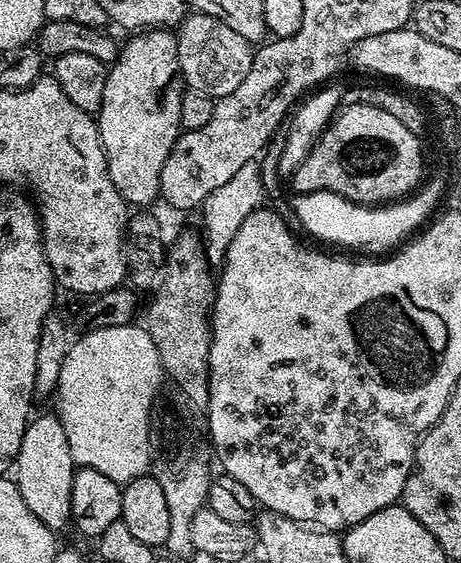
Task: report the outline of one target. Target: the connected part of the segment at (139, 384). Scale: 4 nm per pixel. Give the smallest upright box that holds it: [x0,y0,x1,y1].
[57,323,165,484]

